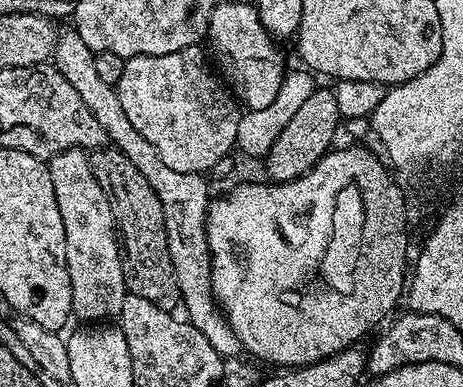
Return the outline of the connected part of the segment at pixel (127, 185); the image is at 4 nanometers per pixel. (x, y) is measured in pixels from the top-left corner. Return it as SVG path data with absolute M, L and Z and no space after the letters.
M103 146L90 153L93 178L101 182L101 190L109 198L115 227L119 234L123 258L123 277L127 291L132 296L149 298L159 308L174 309L180 303L179 287L169 258L169 242L165 234L165 214L161 210L161 198L153 194L153 186L145 182L141 170L125 158L114 146Z

